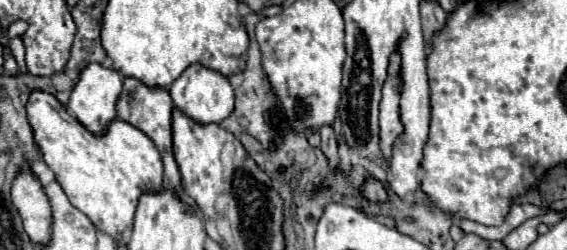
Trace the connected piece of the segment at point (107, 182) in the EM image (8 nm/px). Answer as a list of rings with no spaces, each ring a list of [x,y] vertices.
[[[39,88],[29,94],[27,120],[43,162],[55,174],[69,202],[87,214],[99,232],[121,234],[133,222],[139,196],[147,188],[163,188],[163,164],[155,144],[129,122],[115,118],[101,136],[93,134],[53,94]]]

